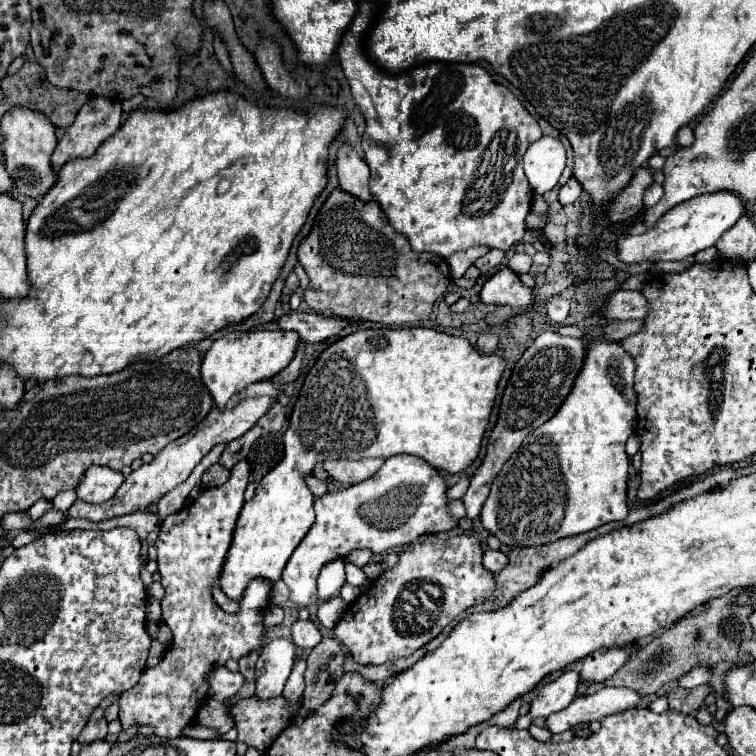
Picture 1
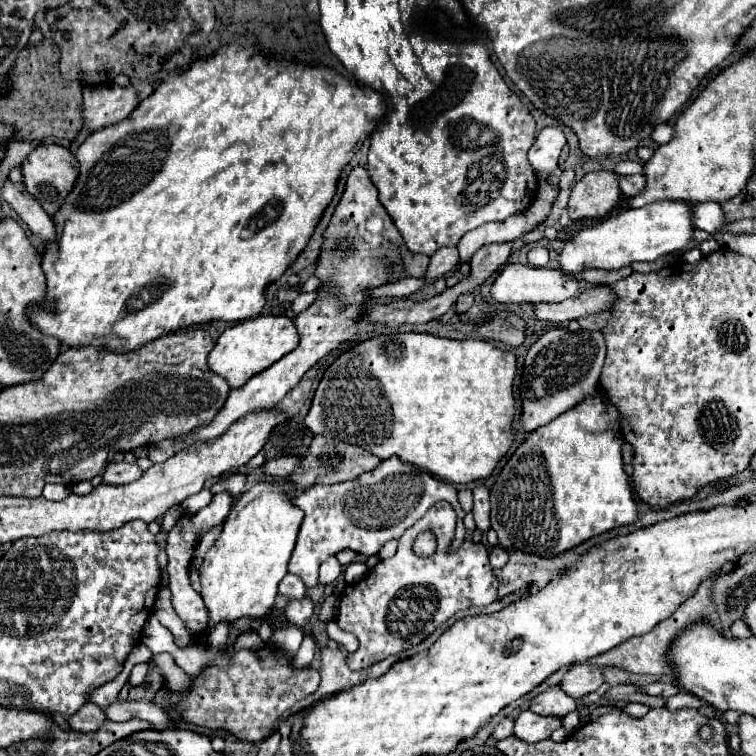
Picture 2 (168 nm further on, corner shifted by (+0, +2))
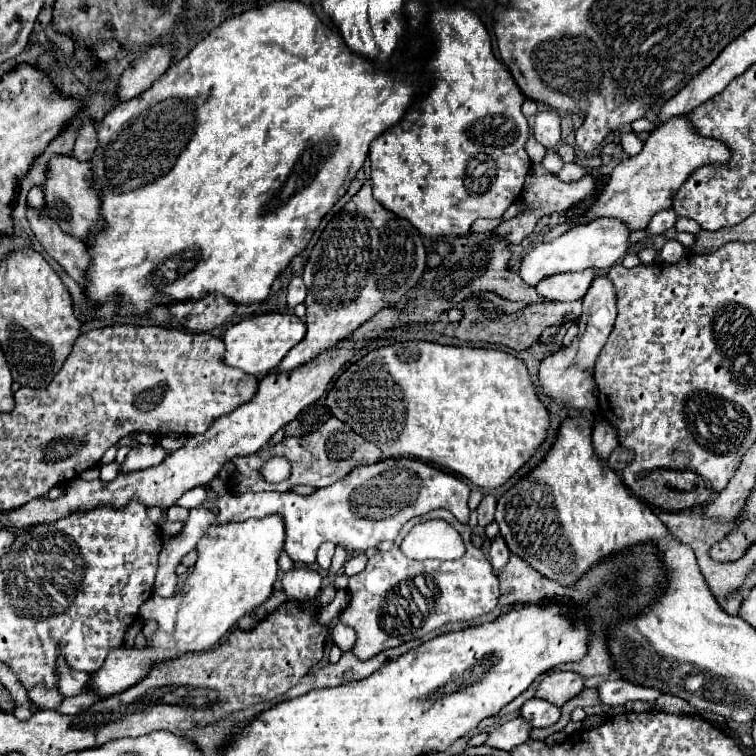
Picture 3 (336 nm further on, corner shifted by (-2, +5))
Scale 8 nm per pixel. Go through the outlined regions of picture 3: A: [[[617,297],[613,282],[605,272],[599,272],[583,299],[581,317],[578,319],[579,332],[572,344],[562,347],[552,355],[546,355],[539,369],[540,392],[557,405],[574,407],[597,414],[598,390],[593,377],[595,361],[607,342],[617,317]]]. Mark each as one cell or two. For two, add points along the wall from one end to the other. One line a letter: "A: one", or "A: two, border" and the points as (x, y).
A: one

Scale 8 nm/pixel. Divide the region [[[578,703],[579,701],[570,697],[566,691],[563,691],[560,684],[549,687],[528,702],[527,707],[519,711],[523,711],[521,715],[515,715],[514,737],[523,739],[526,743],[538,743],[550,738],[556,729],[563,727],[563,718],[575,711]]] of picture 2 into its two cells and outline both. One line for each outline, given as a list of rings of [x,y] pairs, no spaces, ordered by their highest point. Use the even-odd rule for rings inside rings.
[[[560,684],[549,687],[543,693],[539,693],[533,700],[528,702],[527,709],[538,715],[555,716],[565,718],[578,707],[579,701],[573,699],[563,691]]]
[[[527,708],[521,709],[521,715],[515,715],[514,737],[526,743],[538,743],[550,738],[551,734],[563,727],[563,718],[538,715]]]

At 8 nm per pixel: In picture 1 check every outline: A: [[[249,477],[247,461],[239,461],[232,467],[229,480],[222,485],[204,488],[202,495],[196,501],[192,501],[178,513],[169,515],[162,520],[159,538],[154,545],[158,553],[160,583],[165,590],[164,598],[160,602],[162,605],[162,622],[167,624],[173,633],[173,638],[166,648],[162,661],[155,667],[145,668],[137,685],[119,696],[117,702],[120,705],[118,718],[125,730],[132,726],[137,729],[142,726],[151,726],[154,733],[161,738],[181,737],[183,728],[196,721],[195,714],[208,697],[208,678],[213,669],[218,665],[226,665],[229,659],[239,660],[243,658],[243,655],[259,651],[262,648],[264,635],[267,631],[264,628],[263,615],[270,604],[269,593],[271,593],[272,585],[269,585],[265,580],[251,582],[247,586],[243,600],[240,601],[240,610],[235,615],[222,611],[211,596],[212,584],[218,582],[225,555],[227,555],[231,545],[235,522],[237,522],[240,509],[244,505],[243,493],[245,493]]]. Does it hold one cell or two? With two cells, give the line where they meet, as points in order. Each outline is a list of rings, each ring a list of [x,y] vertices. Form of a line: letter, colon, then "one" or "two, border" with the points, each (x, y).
A: one

